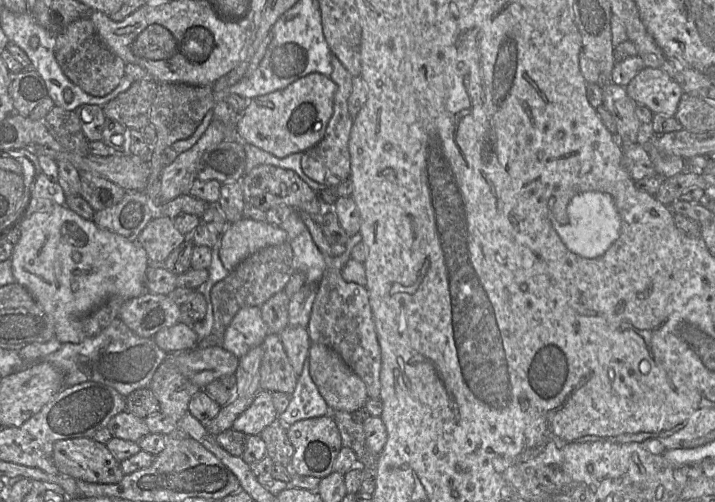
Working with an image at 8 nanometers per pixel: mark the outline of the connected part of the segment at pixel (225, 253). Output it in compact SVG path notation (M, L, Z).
M242 218L229 223L220 239L219 256L224 268L231 272L256 251L288 242L288 235L277 225Z

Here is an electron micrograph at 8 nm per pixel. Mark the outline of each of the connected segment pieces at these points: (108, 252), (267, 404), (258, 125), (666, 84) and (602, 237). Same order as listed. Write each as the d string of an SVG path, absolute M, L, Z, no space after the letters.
M45 205L45 210L27 216L19 229L20 239L14 245L11 256L13 276L16 283L24 286L52 319L55 338L62 344L82 342L86 337L80 330L80 319L109 298L130 300L146 292L146 273L150 260L143 246L98 227L93 220L80 217L66 205Z
M260 390L251 405L234 420L232 429L247 436L260 435L277 417L271 393Z
M314 72L282 90L250 99L237 122L239 140L279 158L312 148L324 137L333 113L336 89L337 85L330 77Z
M644 67L625 87L627 95L654 114L674 117L683 95L681 86L666 72Z
M599 191L575 195L566 208L568 221L557 228L562 244L575 254L592 258L607 253L620 235L621 219L612 196Z

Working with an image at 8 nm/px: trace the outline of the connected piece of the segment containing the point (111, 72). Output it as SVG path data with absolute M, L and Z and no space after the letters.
M90 18L73 21L58 34L54 54L66 77L92 96L106 96L125 76L125 61L104 45Z

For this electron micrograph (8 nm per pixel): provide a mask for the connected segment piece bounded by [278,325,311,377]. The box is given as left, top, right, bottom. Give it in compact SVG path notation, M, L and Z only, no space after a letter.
M288 325L278 336L294 373L299 377L311 345L307 328Z

